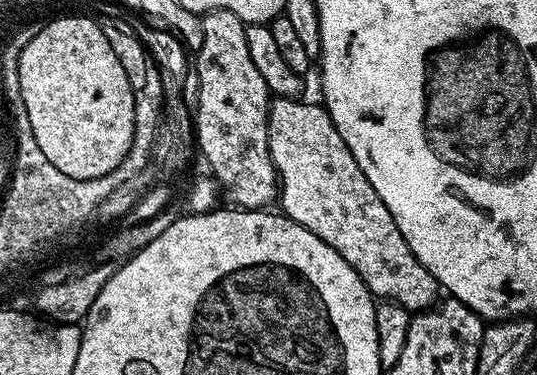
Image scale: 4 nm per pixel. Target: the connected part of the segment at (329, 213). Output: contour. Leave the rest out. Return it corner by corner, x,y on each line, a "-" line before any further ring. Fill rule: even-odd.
276,98
269,107
269,150
279,182
279,209
284,216
307,227
311,235
319,235
327,247
335,247
335,251
355,267
359,279
363,279
374,298
395,301
410,311
424,311
438,304
437,280
415,259
411,247
407,247
407,239
403,239
399,227
395,227
391,211
387,211
383,199
375,195
375,187
367,183
367,175
363,175
359,163
355,163
355,155
351,155
347,143
343,143
324,104
308,105
305,99

